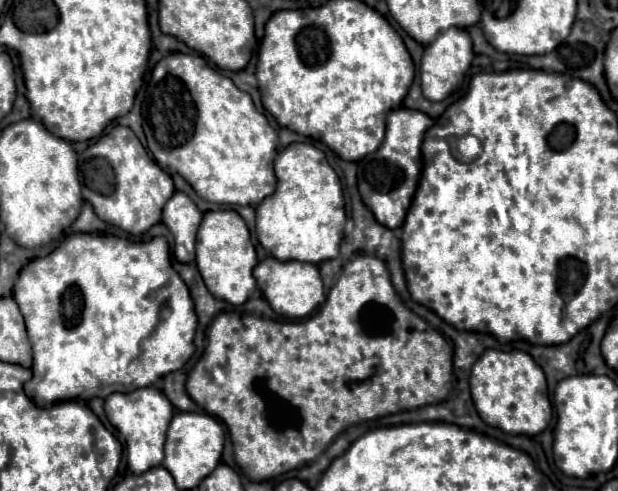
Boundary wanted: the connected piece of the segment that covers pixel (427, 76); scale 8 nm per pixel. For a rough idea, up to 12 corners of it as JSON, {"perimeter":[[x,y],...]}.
{"perimeter":[[450,27],[424,49],[424,97],[446,99],[474,57],[466,29]]}

